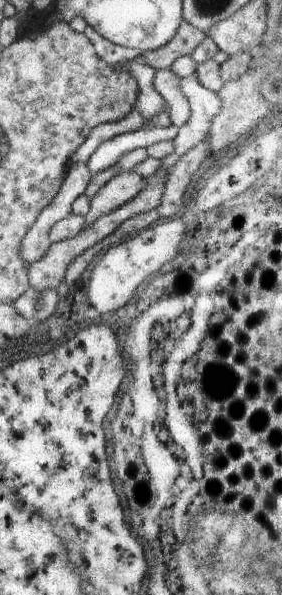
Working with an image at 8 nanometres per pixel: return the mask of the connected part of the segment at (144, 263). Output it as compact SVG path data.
M171 219L139 232L123 244L107 249L103 257L95 262L89 277L87 297L90 305L99 313L111 313L121 305L125 305L145 279L156 275L167 261L171 261L177 255L177 247L183 239L183 233L185 233L183 221Z

